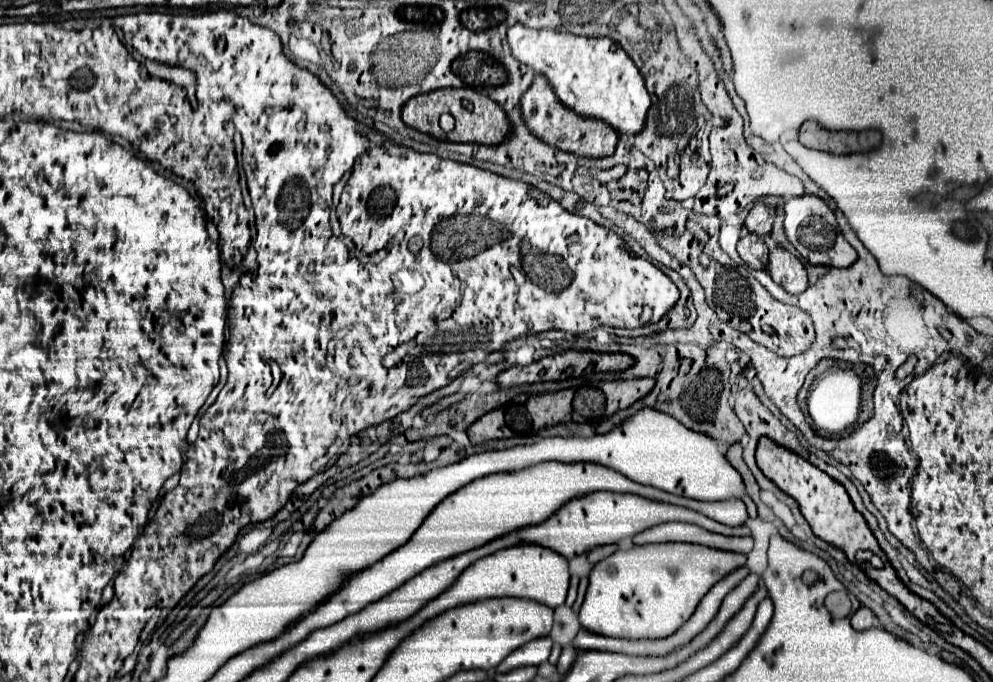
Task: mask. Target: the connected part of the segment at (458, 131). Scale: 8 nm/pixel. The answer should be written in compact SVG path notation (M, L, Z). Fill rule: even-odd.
M447 87L447 89L435 89L429 93L423 93L423 95L415 95L403 105L401 117L403 117L405 125L409 125L421 133L433 135L433 137L443 139L443 141L457 141L457 143L497 145L497 143L501 143L501 139L507 137L507 133L511 129L501 107L493 99L489 99L483 93L477 93L471 87L459 87L459 89ZM441 113L451 113L455 117L455 129L453 131L445 133L439 127L439 115Z

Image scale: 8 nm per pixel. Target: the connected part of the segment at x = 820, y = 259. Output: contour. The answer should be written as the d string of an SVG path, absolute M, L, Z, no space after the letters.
M815 195L791 197L785 201L785 233L801 257L813 265L849 267L857 259L857 251L843 239L833 211L823 199Z

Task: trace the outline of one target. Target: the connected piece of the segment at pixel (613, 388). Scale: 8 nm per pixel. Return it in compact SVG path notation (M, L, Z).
M619 379L619 381L609 381L605 395L607 395L607 415L613 415L617 409L625 409L631 403L635 403L639 397L647 395L653 389L655 381L653 379Z

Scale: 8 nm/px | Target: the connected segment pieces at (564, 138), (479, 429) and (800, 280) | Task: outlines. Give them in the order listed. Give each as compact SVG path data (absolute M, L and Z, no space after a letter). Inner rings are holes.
M537 75L531 83L531 87L527 89L527 93L521 97L521 115L525 119L525 125L527 129L543 139L545 143L561 149L561 151L567 151L567 153L573 153L573 155L579 155L579 157L589 157L589 159L601 159L601 157L609 157L615 153L615 147L617 147L617 139L619 139L619 133L613 131L607 123L603 121L597 121L597 119L587 119L587 117L581 117L577 115L575 111L567 109L559 99L557 95L553 93L549 81L541 75Z
M493 409L485 417L479 417L469 429L467 429L469 441L473 445L481 445L489 439L503 439L503 437L513 437L515 431L507 425L503 409Z
M771 249L769 253L769 273L775 283L779 283L787 293L799 295L809 287L805 265L799 257L789 253L787 249Z

